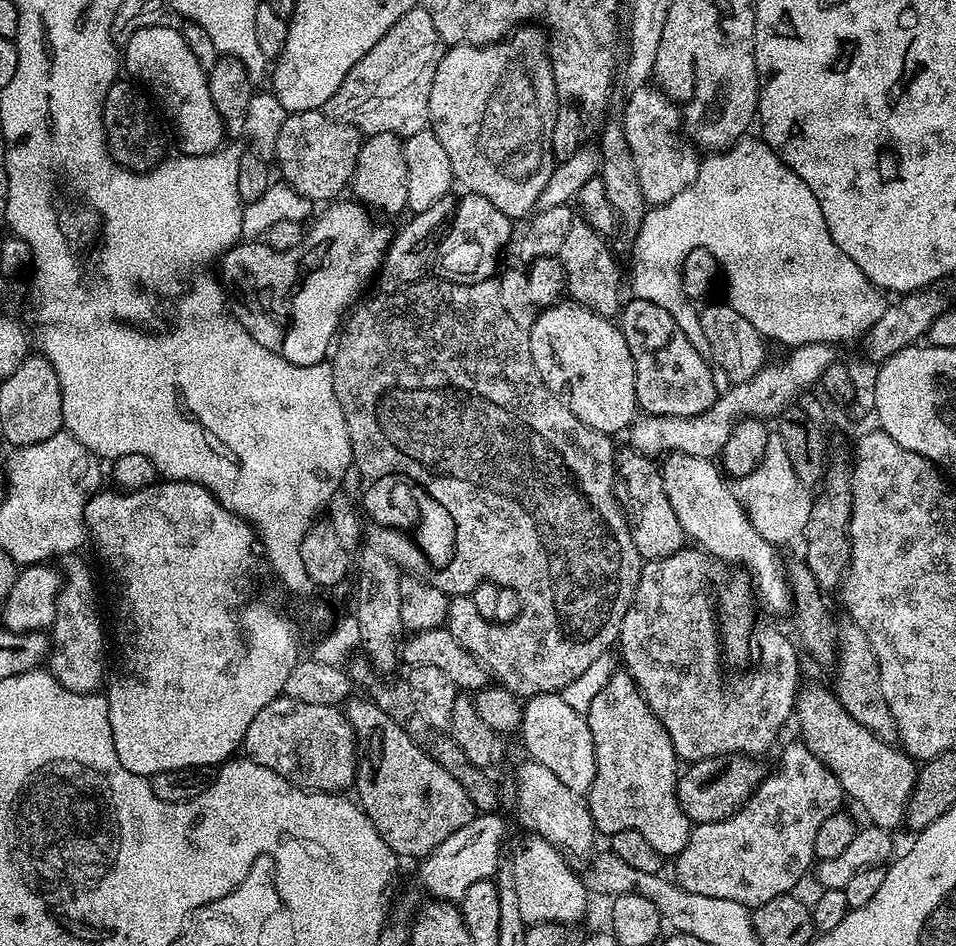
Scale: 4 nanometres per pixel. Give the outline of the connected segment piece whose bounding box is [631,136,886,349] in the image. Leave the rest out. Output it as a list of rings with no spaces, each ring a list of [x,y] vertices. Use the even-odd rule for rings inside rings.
[[[747,136],[738,143],[732,145],[728,149],[724,149],[721,153],[713,153],[707,155],[702,161],[698,172],[698,178],[687,188],[682,190],[682,194],[674,194],[674,198],[670,198],[670,202],[665,204],[657,204],[649,207],[644,214],[644,221],[640,227],[635,229],[634,236],[636,242],[632,246],[632,293],[631,295],[637,300],[645,300],[646,302],[654,302],[654,306],[662,306],[662,310],[666,310],[670,314],[670,318],[674,318],[674,322],[678,322],[678,328],[682,330],[682,334],[686,334],[686,338],[695,341],[698,336],[700,326],[700,312],[695,308],[693,297],[688,296],[684,289],[684,260],[691,251],[696,249],[710,250],[716,256],[716,261],[720,263],[723,275],[728,276],[728,296],[727,303],[731,304],[734,310],[738,310],[738,314],[742,314],[742,318],[753,324],[754,330],[758,330],[758,334],[763,336],[765,341],[776,344],[788,344],[789,349],[800,348],[804,344],[813,344],[814,342],[822,342],[823,344],[835,345],[836,340],[840,340],[843,336],[863,337],[865,332],[870,330],[870,326],[874,326],[874,322],[878,322],[878,318],[882,318],[886,307],[886,296],[876,285],[871,284],[866,278],[866,274],[862,274],[862,270],[858,270],[858,266],[850,258],[846,258],[846,254],[842,254],[842,250],[838,250],[838,242],[834,242],[834,238],[830,238],[830,230],[826,226],[826,222],[822,218],[822,210],[818,206],[818,198],[810,190],[806,182],[794,174],[792,170],[762,138]]]

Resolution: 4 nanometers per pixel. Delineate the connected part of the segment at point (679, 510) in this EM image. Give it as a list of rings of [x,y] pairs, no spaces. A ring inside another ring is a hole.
[[[671,452],[667,453],[661,461],[660,471],[666,496],[670,500],[674,514],[676,514],[678,522],[681,523],[685,535],[713,559],[716,557],[726,562],[743,564],[747,572],[745,575],[750,579],[755,595],[761,605],[763,607],[765,605],[774,612],[787,613],[792,607],[792,593],[788,589],[788,580],[784,575],[783,563],[780,564],[778,558],[779,551],[775,545],[766,542],[758,534],[758,530],[754,529],[753,524],[749,522],[744,508],[741,507],[739,500],[735,496],[735,491],[730,484],[726,484],[727,479],[721,469],[712,460],[682,454],[681,452]]]

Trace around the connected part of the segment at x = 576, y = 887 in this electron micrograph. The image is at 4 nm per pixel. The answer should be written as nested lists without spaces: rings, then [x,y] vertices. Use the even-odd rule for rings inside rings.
[[[528,834],[520,844],[520,849],[510,857],[514,874],[514,890],[518,890],[518,910],[522,910],[525,925],[567,924],[575,925],[575,920],[584,916],[588,908],[589,889],[585,881],[576,877],[576,872],[558,854],[555,844],[543,840],[541,836]]]

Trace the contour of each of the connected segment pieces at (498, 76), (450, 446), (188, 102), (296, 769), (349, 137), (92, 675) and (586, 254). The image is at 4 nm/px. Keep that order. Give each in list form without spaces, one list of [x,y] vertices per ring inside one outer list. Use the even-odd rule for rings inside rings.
[[[520,26],[494,44],[462,43],[445,51],[430,86],[428,123],[450,157],[452,179],[459,187],[461,184],[464,190],[494,202],[494,206],[509,218],[527,217],[536,207],[538,194],[542,194],[550,182],[554,167],[552,131],[557,107],[556,83],[545,29]]]
[[[432,274],[381,297],[381,300],[372,300],[369,304],[361,303],[347,317],[330,352],[334,394],[346,418],[352,463],[355,471],[360,471],[361,478],[368,483],[368,489],[364,492],[364,504],[362,500],[363,515],[372,519],[373,526],[377,528],[376,536],[381,540],[379,543],[397,568],[425,580],[430,586],[438,586],[438,590],[447,592],[452,597],[448,605],[447,628],[459,644],[472,652],[484,665],[499,687],[510,690],[521,698],[543,692],[559,693],[570,682],[574,682],[578,674],[583,674],[594,663],[594,658],[605,656],[608,647],[611,644],[613,647],[619,641],[622,618],[626,618],[626,610],[630,610],[630,602],[634,598],[640,577],[642,561],[638,546],[634,546],[628,517],[624,514],[622,500],[618,495],[617,449],[612,448],[613,437],[586,426],[586,422],[579,420],[548,389],[542,374],[538,374],[538,366],[534,366],[534,345],[525,328],[518,326],[518,322],[510,318],[510,310],[506,310],[502,302],[500,285],[495,279],[473,284],[455,284]],[[416,492],[420,492],[420,513],[417,516],[416,508],[412,505]],[[484,580],[499,584],[501,588],[515,590],[520,599],[520,612],[516,619],[508,624],[497,624],[480,615],[478,606],[469,594]]]
[[[161,22],[130,34],[122,46],[122,68],[137,81],[148,80],[153,94],[160,99],[161,106],[168,111],[176,127],[176,136],[180,139],[179,151],[183,155],[211,156],[221,151],[223,144],[220,143],[226,137],[226,125],[214,106],[214,98],[210,98],[206,70],[198,66],[198,60],[194,58],[190,46],[186,46],[186,38],[179,27],[171,28],[168,22]]]
[[[283,694],[277,696],[262,710],[258,710],[254,722],[250,722],[250,730],[246,730],[244,735],[242,752],[247,759],[274,770],[279,776],[289,780],[291,784],[313,792],[340,794],[351,789],[356,778],[358,759],[356,730],[350,726],[347,715],[335,704],[310,706],[310,702],[298,702]]]
[[[323,111],[315,112],[293,112],[288,115],[286,122],[282,122],[282,130],[278,130],[278,138],[274,145],[274,153],[276,152],[275,167],[280,167],[279,175],[282,180],[292,185],[292,188],[300,195],[313,202],[332,202],[341,195],[340,192],[349,187],[352,183],[352,175],[356,169],[358,162],[358,152],[362,143],[362,134],[354,126],[343,124],[337,120],[332,120],[329,116],[325,116]]]
[[[80,554],[65,555],[62,563],[62,587],[56,595],[56,617],[50,629],[50,651],[46,668],[59,684],[66,686],[66,690],[95,693],[99,689],[96,687],[105,683],[106,672],[104,676],[104,624],[96,609],[96,588],[92,585],[92,572],[84,565]]]
[[[574,222],[566,233],[558,255],[566,270],[567,295],[575,303],[589,308],[591,312],[612,318],[621,311],[622,299],[620,300],[620,264],[608,243],[609,241],[599,232],[595,232],[590,225]]]

